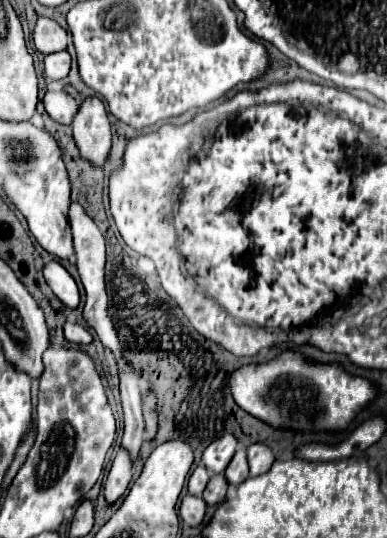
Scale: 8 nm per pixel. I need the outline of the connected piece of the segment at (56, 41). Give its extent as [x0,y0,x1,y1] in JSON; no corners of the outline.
[32,17,68,55]

